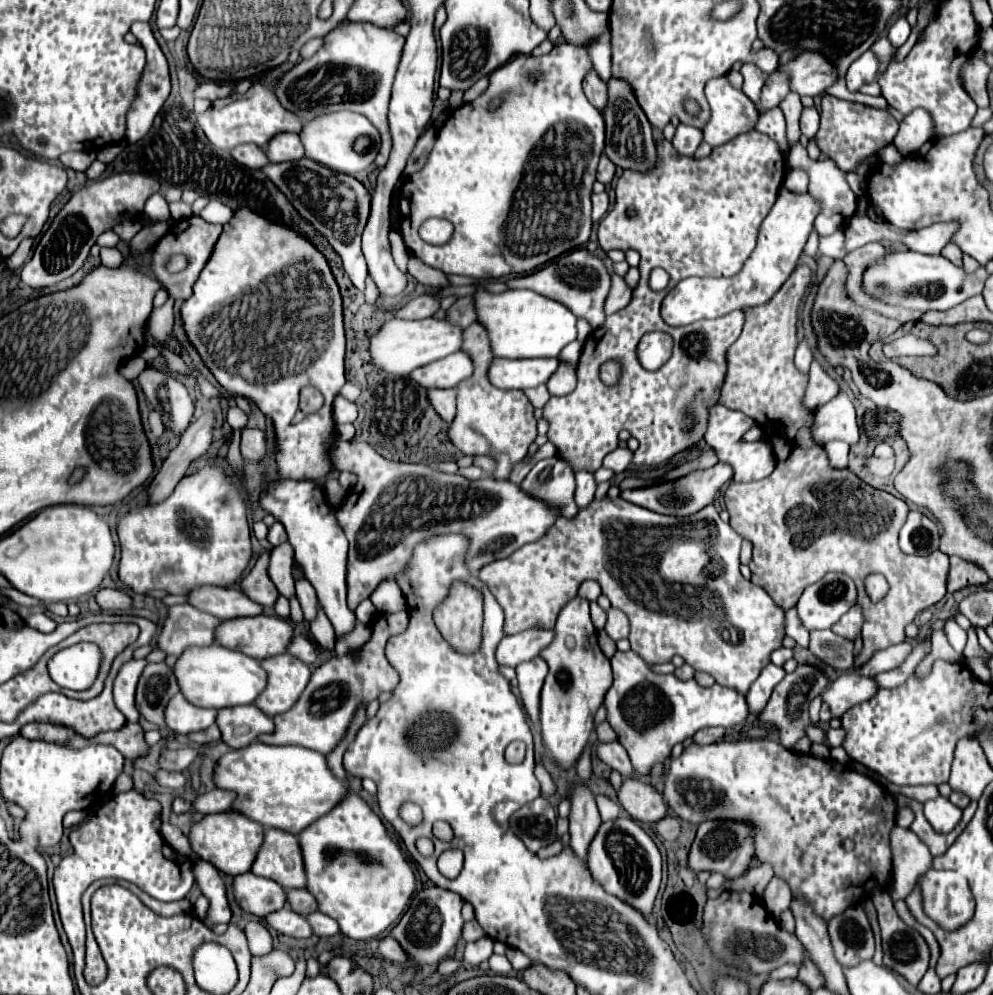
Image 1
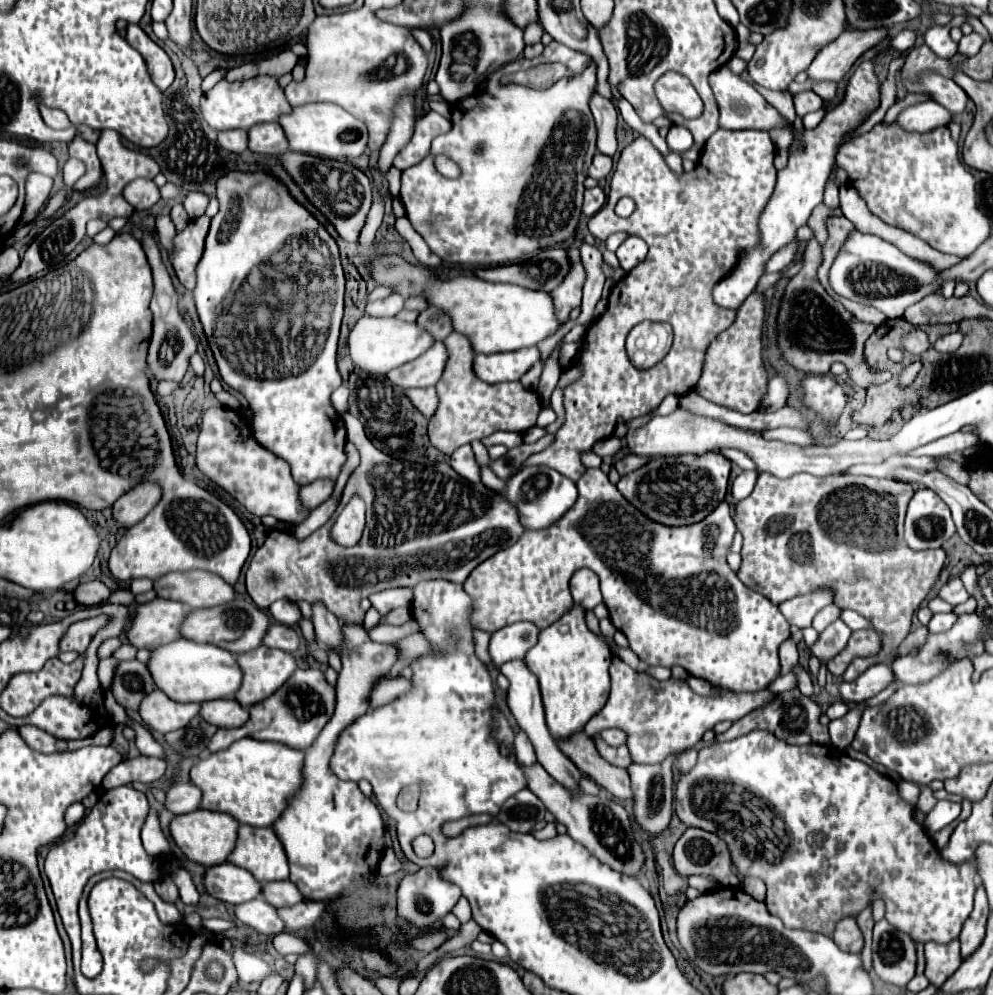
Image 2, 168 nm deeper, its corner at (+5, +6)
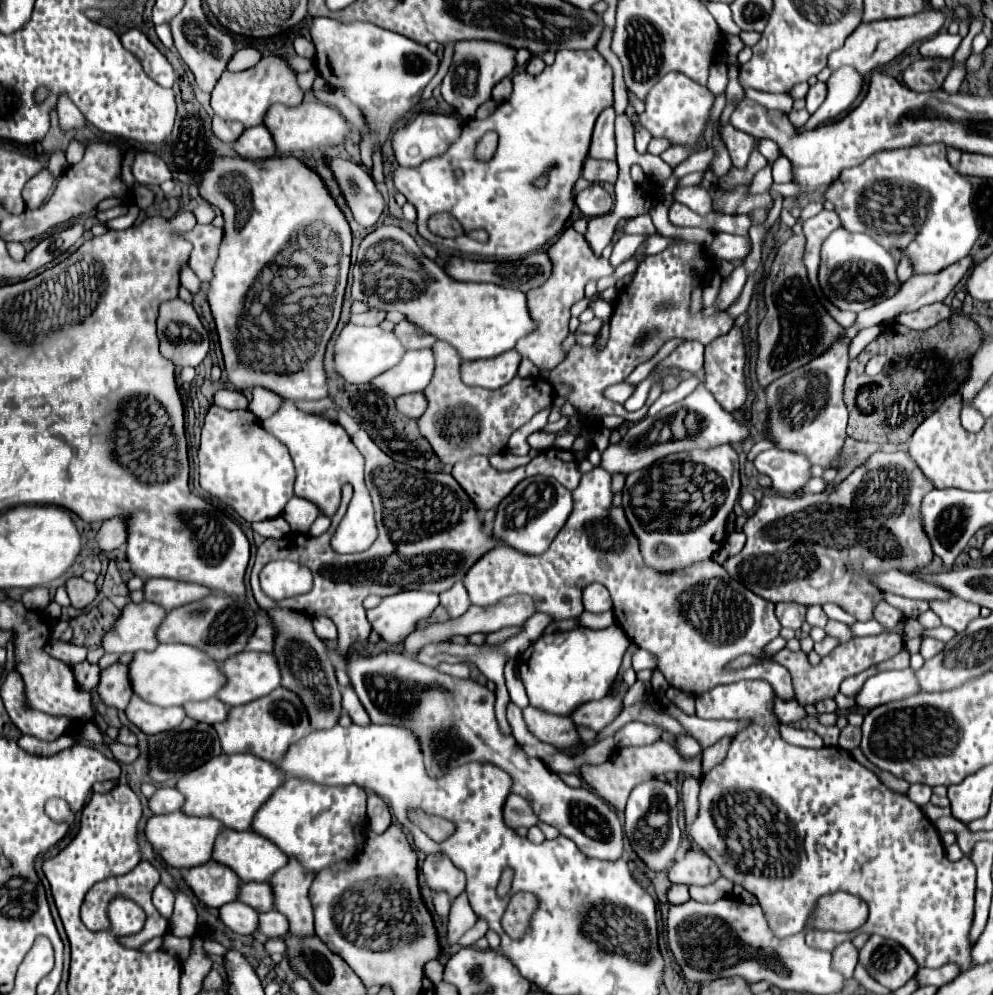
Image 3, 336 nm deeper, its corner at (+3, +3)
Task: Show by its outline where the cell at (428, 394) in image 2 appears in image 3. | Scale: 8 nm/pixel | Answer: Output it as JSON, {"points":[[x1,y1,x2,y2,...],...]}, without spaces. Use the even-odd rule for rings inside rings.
{"points":[[415,392,415,394,395,398,395,406,403,416,417,420,427,408,427,400,425,400,425,396,421,392]]}

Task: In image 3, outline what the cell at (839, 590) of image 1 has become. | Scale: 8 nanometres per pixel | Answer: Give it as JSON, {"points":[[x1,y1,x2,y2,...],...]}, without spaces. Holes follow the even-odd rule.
{"points":[[779,602,775,606,775,616,779,618,781,626,797,630,805,622,805,606,803,604,795,604,795,602,791,602,791,604]]}

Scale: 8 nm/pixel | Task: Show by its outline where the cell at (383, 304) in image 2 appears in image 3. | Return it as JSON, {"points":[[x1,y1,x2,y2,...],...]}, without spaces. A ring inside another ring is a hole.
{"points":[[367,310,363,314,357,314,357,316,349,318,351,324,361,324,361,326,377,326,383,320,385,320,385,312,381,312,381,310]]}

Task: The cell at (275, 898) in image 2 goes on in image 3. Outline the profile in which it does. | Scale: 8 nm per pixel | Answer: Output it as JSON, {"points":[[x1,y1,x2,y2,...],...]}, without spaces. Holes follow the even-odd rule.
{"points":[[245,882,243,888,239,888,239,900,247,906,255,908,257,912,269,912,273,910,273,892,269,884,255,884]]}

